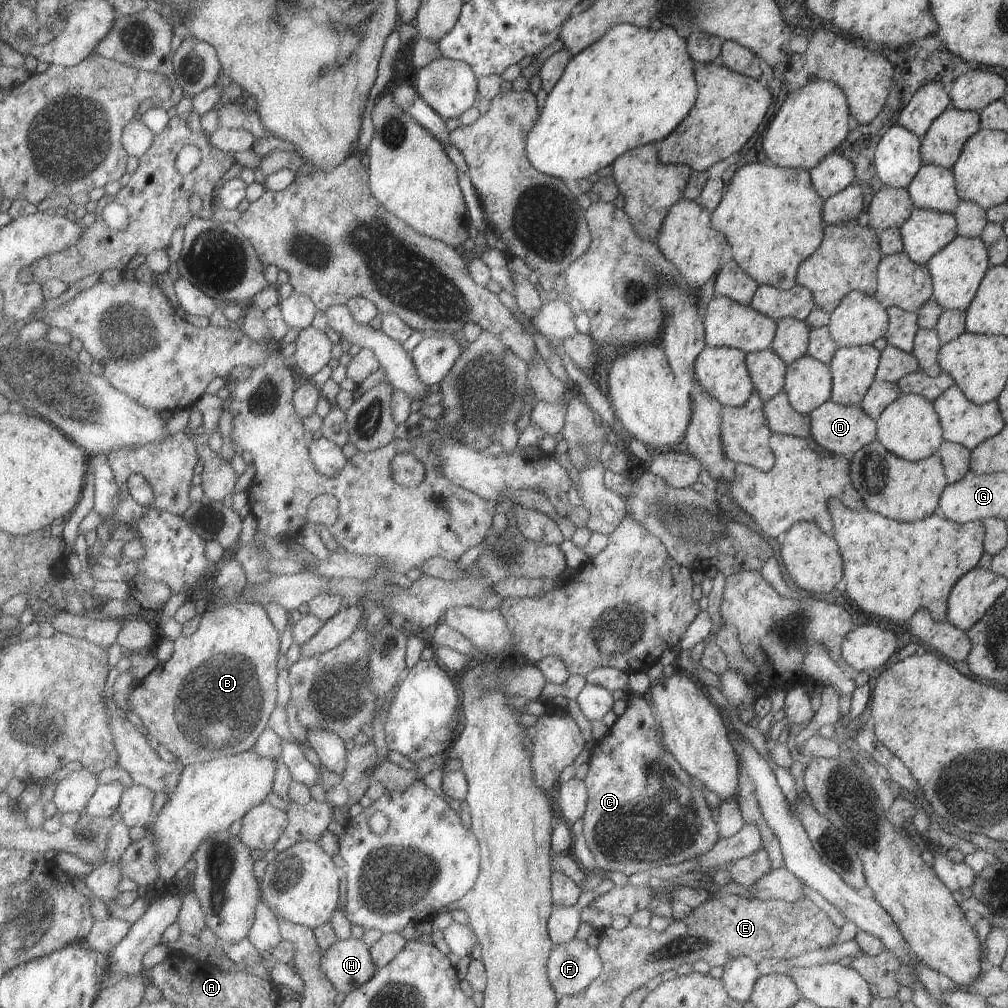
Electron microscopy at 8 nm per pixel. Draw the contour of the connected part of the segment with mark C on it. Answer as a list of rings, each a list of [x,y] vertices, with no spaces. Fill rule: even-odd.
[[[631,694],[629,698],[630,703],[626,705],[623,714],[618,716],[609,728],[607,727],[603,738],[595,741],[590,750],[590,757],[587,762],[589,765],[588,771],[584,780],[582,780],[588,795],[584,813],[580,816],[582,818],[582,835],[595,859],[598,871],[607,872],[607,874],[611,871],[621,872],[621,874],[625,874],[627,877],[634,872],[648,871],[650,868],[657,868],[661,865],[670,865],[674,869],[679,869],[681,866],[688,864],[690,860],[695,859],[697,855],[707,852],[711,845],[714,845],[719,838],[716,823],[713,822],[710,808],[705,803],[701,789],[692,785],[690,774],[685,772],[677,760],[675,760],[675,757],[662,747],[663,744],[660,743],[657,736],[657,720],[653,710],[650,708],[649,700],[644,696],[635,694]]]

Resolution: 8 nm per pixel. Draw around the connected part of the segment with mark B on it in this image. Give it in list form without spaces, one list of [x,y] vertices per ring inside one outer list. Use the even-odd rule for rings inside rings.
[[[241,601],[237,604],[226,604],[221,606],[211,606],[209,605],[207,610],[202,614],[202,621],[199,627],[199,630],[193,634],[193,636],[190,636],[188,638],[179,638],[176,640],[176,651],[174,652],[173,658],[171,660],[168,660],[167,662],[159,662],[157,666],[146,676],[145,679],[143,679],[135,688],[133,688],[133,691],[131,692],[129,696],[129,704],[130,708],[135,711],[139,716],[142,718],[145,726],[147,726],[148,732],[156,738],[156,740],[159,742],[159,744],[162,744],[168,750],[177,758],[179,759],[186,767],[189,765],[194,765],[197,763],[204,763],[213,759],[218,759],[219,757],[226,757],[229,755],[236,755],[245,751],[251,751],[255,748],[256,743],[261,738],[263,732],[266,731],[267,724],[269,724],[269,718],[271,718],[271,714],[273,714],[273,710],[275,710],[275,694],[277,693],[277,696],[279,696],[279,692],[276,692],[277,686],[277,678],[279,678],[279,658],[281,658],[281,633],[279,632],[279,629],[275,626],[275,623],[271,620],[270,613],[267,612],[267,609],[265,606],[263,606],[261,603],[253,603],[248,601]]]

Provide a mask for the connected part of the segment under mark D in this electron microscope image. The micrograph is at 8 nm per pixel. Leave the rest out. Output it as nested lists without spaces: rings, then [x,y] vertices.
[[[829,400],[820,404],[808,415],[810,416],[809,437],[830,453],[847,457],[876,440],[876,421],[869,418],[858,405],[840,405]]]

